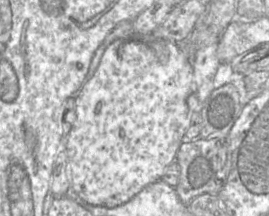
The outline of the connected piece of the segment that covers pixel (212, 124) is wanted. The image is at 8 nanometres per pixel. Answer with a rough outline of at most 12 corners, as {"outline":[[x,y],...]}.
{"outline":[[233,83],[202,104],[200,138],[226,138],[245,102]]}

